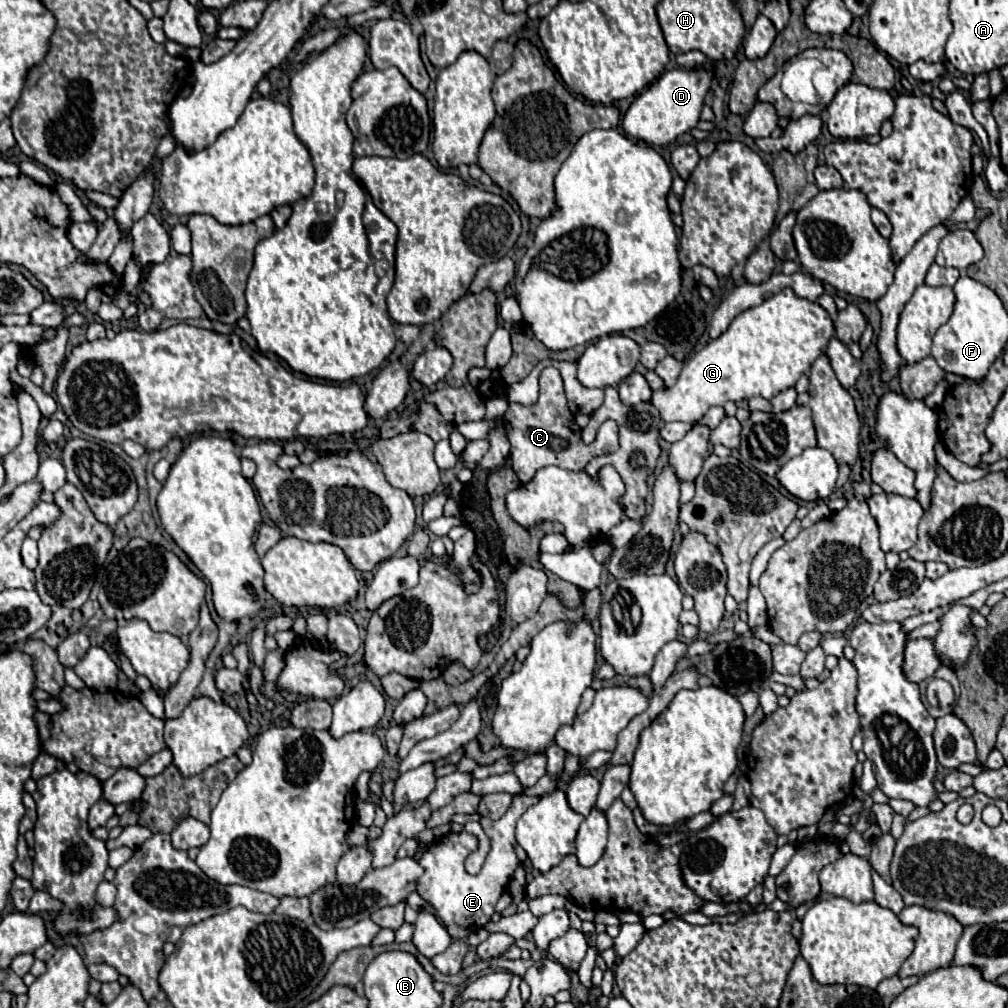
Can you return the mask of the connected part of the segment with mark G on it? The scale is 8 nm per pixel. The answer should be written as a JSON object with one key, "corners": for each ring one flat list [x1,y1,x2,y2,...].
{"corners":[[782,290,770,296,760,306,748,308,738,314,730,326,714,340,710,340,698,354,694,354,682,368,676,384,668,390,658,390,652,394,652,404,658,408,664,422,696,422,712,406,724,406,724,402,740,402,752,396,774,398,778,392,792,388,802,374,806,374,812,362,826,350,828,340,834,336,834,324,828,312,810,300,798,298,792,290]]}

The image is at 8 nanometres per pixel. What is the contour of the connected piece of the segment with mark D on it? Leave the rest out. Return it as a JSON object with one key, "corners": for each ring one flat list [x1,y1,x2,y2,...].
{"corners":[[670,70,652,82,628,108,622,120,624,132,634,140,644,140,650,146,666,146,680,134,694,128,700,120,704,96,708,94,712,72,708,70]]}

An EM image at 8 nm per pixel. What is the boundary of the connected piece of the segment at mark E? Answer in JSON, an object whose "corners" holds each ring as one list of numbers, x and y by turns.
{"corners":[[518,796,500,820,496,822,490,818,480,820,484,832,492,840,492,850,488,852,488,862,484,862,482,870,476,876,470,876,464,868,468,854,478,848,478,842,472,834,446,834,434,844,430,844,428,850,422,854,420,866,424,868,424,874,418,880,418,894,436,910,438,918,442,920,442,926,452,936,450,946,442,954,430,958,434,968,440,970,442,974,458,974,462,970,462,960,470,950,470,946,466,944,466,936,484,928,490,922,498,898,504,894,514,870,520,866,520,860,514,854,516,822,524,814,524,810,534,806,536,802,538,796]]}

